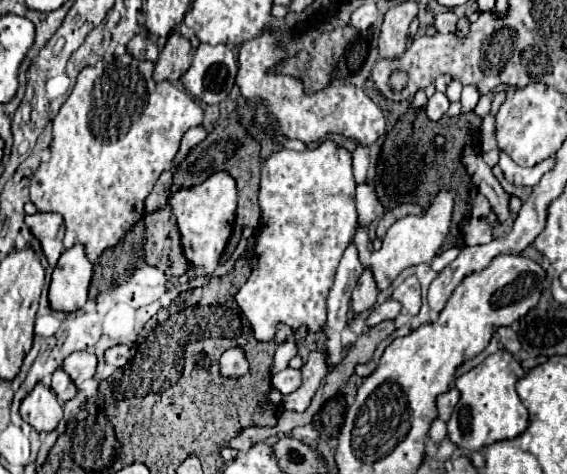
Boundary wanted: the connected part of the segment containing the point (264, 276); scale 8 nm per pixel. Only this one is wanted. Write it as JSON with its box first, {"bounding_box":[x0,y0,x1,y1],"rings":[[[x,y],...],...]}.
{"bounding_box":[237,140,357,342],"rings":[[[325,140],[319,146],[303,152],[281,148],[273,152],[261,164],[261,228],[257,234],[255,256],[249,280],[237,292],[237,304],[253,326],[255,338],[261,342],[273,340],[275,326],[279,322],[297,330],[305,326],[309,332],[325,328],[325,302],[333,286],[333,274],[339,260],[355,236],[357,210],[355,210],[355,178],[351,168],[351,152],[333,140]]]}

